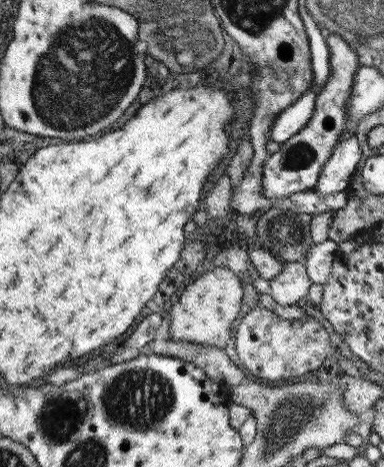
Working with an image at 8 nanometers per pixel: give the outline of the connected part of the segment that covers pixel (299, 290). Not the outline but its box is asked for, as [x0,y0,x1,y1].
[270,261,310,305]

